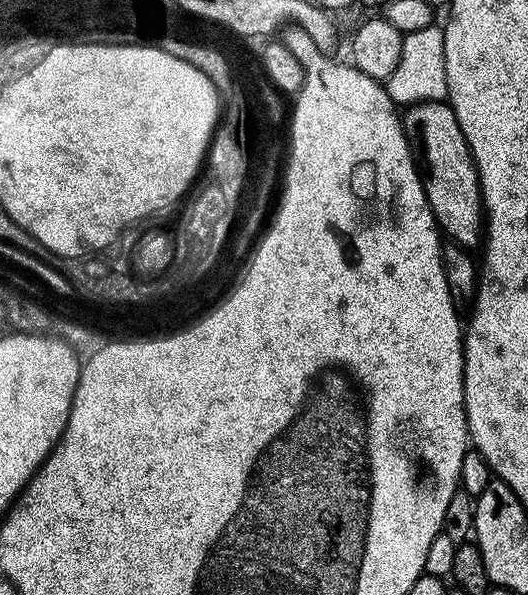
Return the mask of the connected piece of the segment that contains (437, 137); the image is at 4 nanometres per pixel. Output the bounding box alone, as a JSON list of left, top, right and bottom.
[402,101,486,252]

